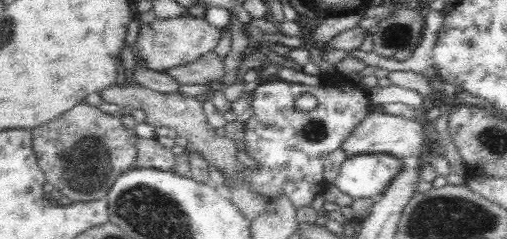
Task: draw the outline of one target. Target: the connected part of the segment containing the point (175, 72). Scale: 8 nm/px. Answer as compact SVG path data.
M214 50L196 58L194 62L189 62L182 66L172 66L171 69L164 70L166 75L182 85L208 85L209 82L218 80L224 76L224 63Z

